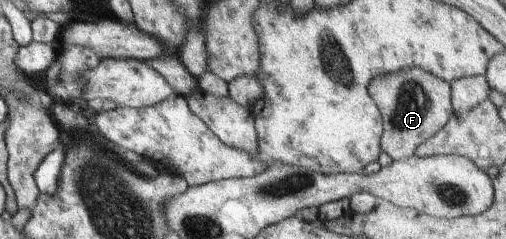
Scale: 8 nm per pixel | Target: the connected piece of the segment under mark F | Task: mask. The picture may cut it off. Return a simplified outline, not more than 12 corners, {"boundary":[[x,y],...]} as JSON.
{"boundary":[[407,69],[373,79],[393,160],[451,119],[451,85]]}

